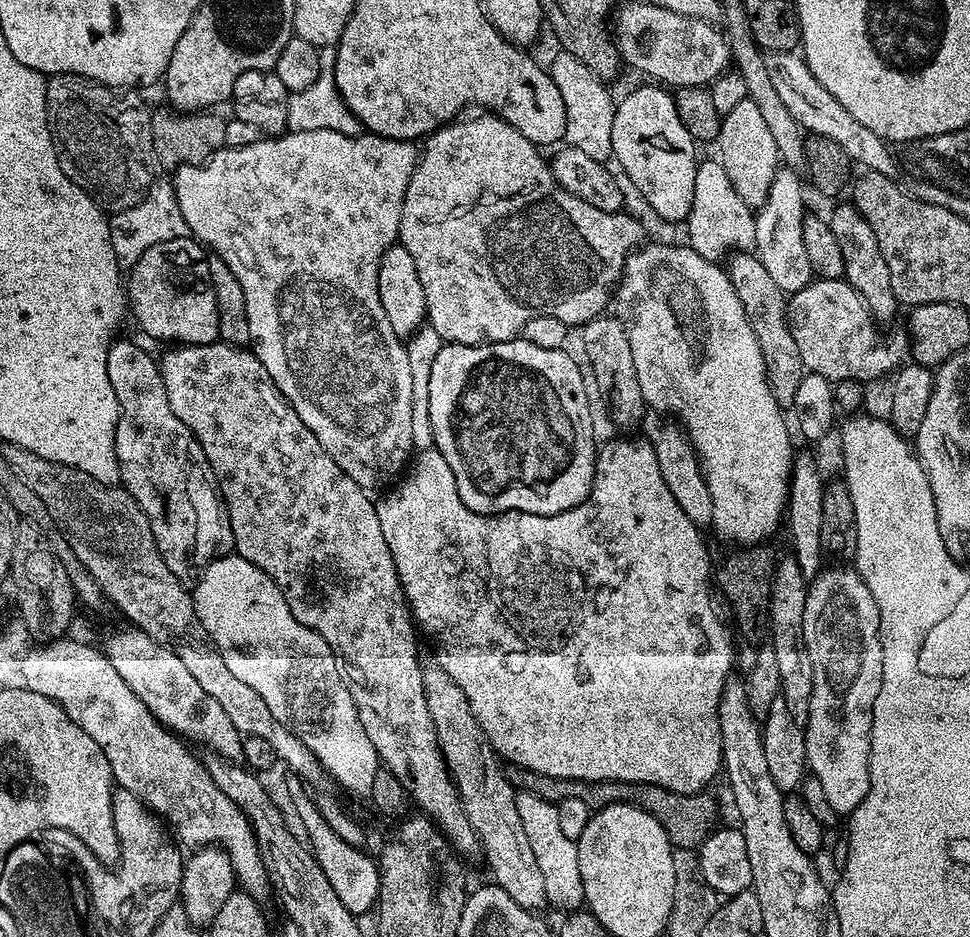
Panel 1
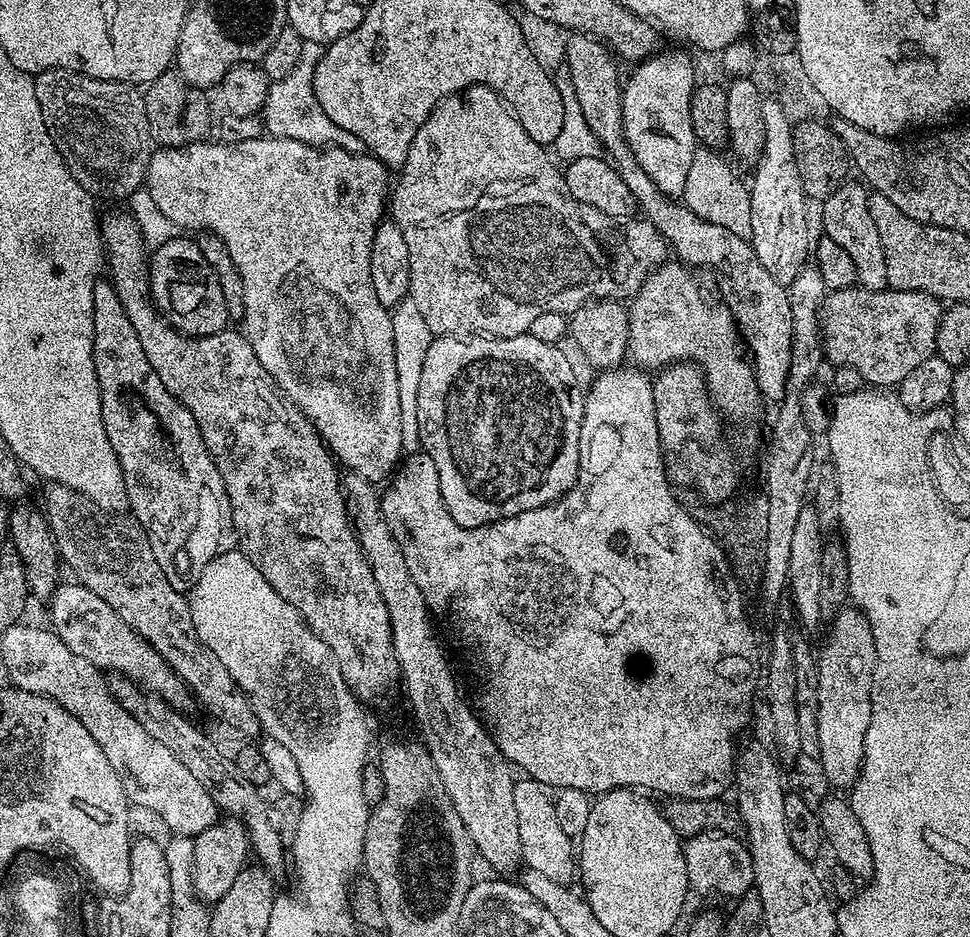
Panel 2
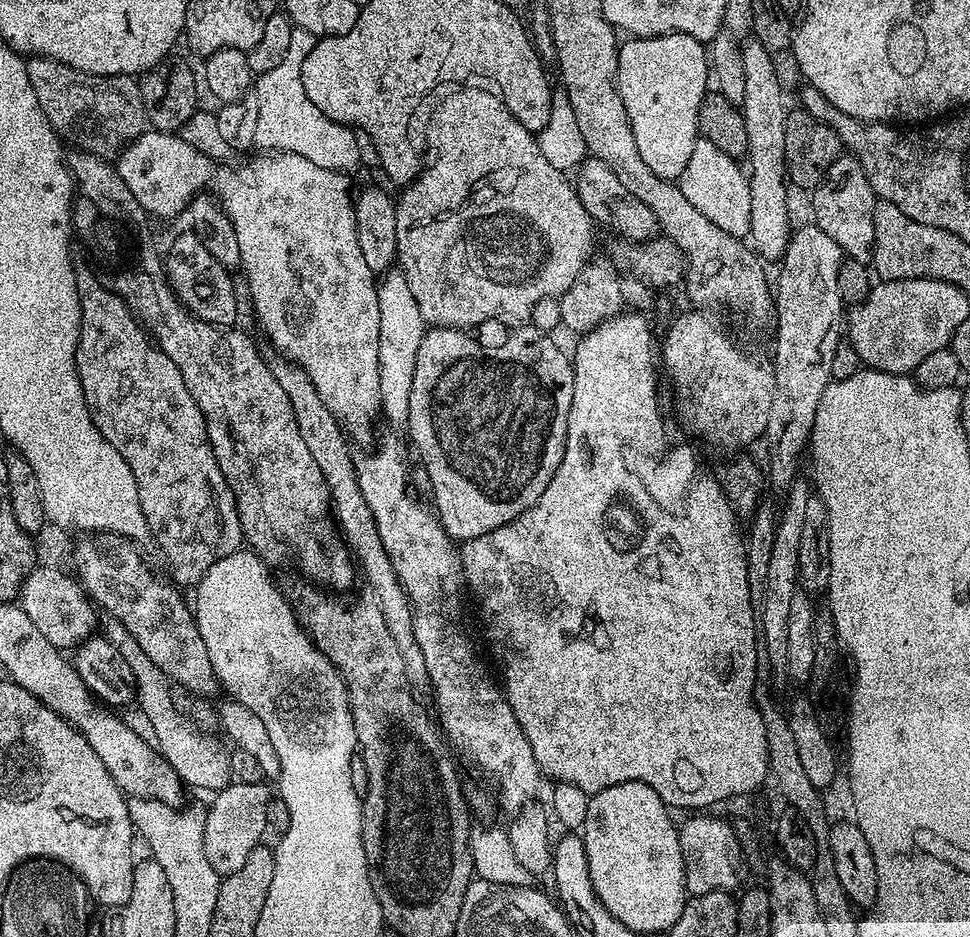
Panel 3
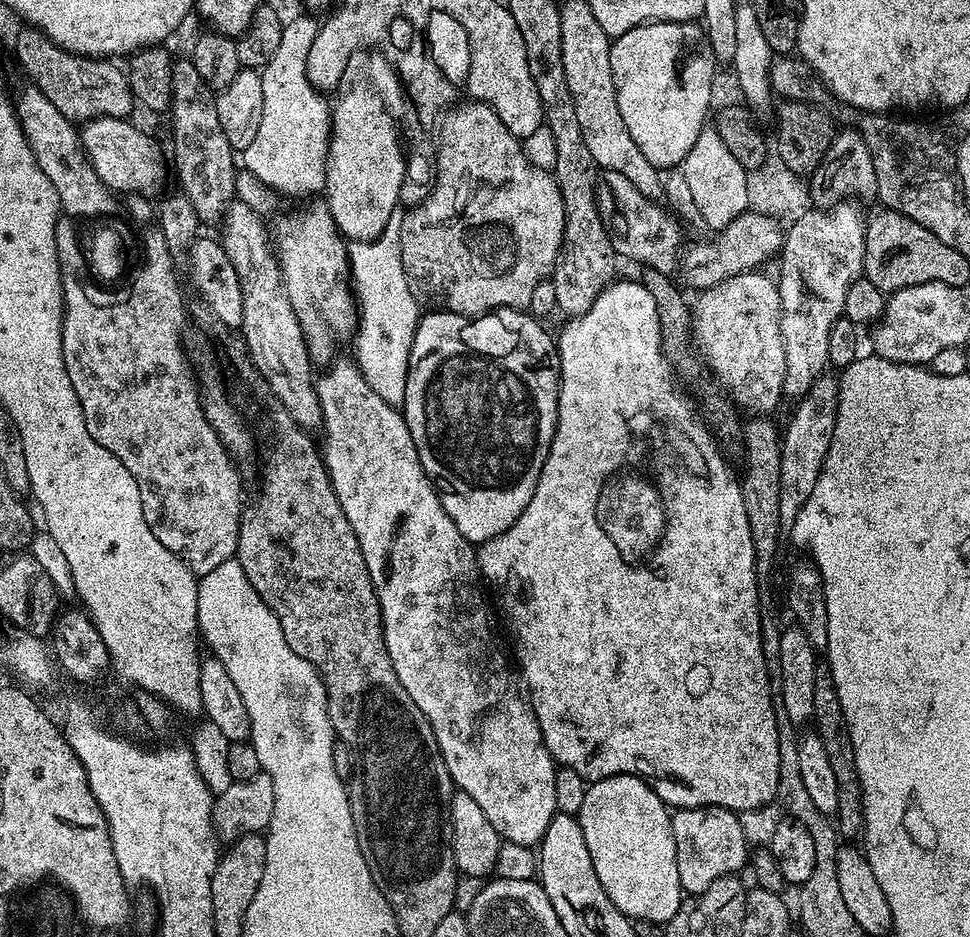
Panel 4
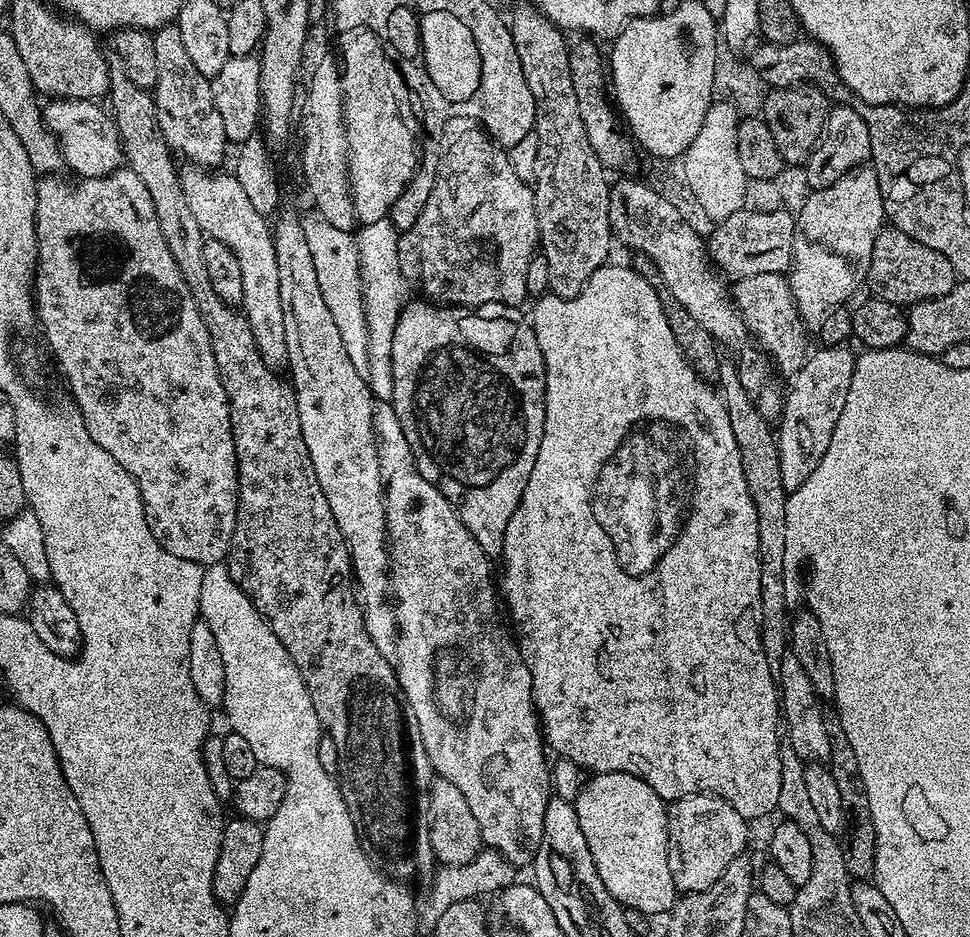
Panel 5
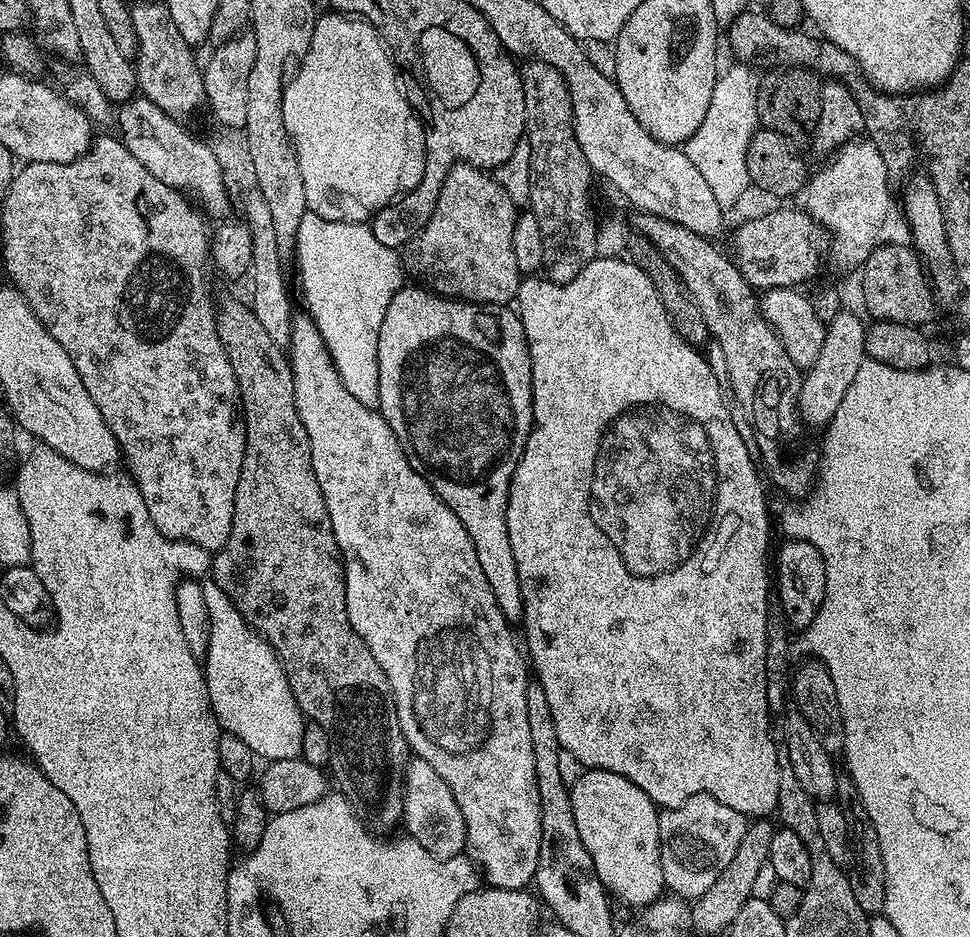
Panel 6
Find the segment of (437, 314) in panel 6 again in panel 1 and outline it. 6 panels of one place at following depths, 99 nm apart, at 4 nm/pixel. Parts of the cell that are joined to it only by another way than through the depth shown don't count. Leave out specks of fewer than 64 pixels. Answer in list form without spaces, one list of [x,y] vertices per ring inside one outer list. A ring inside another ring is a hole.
[[[523,338],[501,344],[445,343],[438,350],[428,387],[432,443],[454,470],[458,498],[470,510],[483,516],[501,512],[553,516],[578,506],[590,494],[598,439],[592,433],[589,385],[575,358],[566,353],[564,348],[546,350]]]

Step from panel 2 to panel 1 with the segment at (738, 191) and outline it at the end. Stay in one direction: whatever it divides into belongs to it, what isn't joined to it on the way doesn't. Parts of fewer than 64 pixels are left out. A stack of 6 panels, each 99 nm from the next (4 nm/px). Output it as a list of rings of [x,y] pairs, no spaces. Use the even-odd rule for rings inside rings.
[[[701,159],[696,165],[694,202],[690,206],[686,227],[687,243],[707,260],[719,261],[723,252],[747,252],[756,247],[756,218],[753,209],[742,202],[742,194],[734,190],[734,182],[730,182],[730,174],[726,174],[719,159]]]

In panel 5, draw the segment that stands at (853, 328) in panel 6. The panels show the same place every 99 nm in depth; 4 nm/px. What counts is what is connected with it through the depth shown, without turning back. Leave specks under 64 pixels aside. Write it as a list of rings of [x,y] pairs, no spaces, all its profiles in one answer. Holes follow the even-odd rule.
[[[817,347],[817,352],[800,368],[800,373],[792,380],[792,389],[784,400],[784,409],[780,412],[780,428],[776,436],[777,450],[780,452],[781,482],[786,492],[798,490],[814,470],[818,470],[818,462],[830,447],[830,434],[834,434],[834,426],[838,426],[838,417],[842,414],[842,406],[846,406],[846,394],[850,394],[850,378],[854,374],[856,356],[851,347],[839,348]]]

